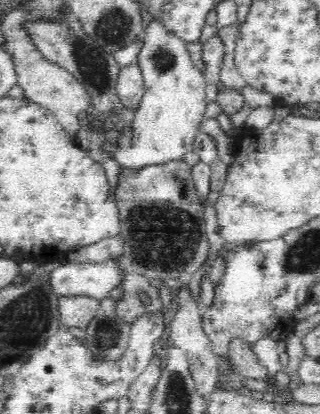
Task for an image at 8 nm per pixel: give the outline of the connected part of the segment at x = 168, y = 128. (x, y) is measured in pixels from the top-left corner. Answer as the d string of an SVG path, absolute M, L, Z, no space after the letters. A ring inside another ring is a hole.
M151 20L144 28L143 48L139 52L138 65L144 80L144 91L134 111L131 142L128 149L109 152L113 162L117 162L120 170L141 170L153 164L167 164L184 160L187 153L192 153L195 134L200 131L204 119L206 80L203 73L194 64L184 42L171 36L156 20Z

